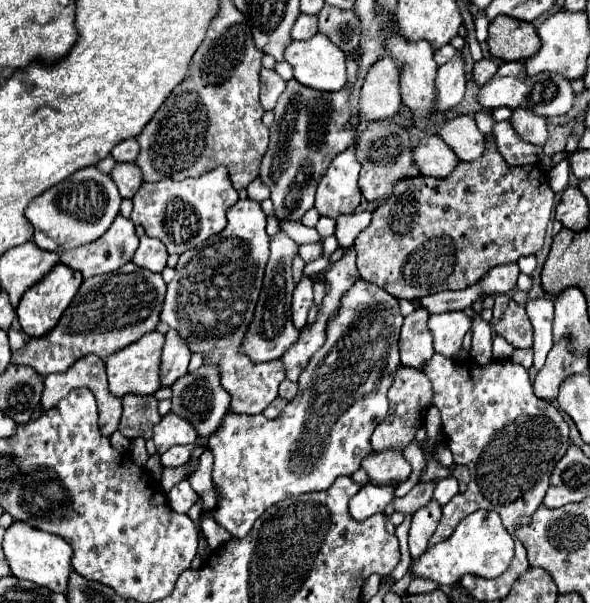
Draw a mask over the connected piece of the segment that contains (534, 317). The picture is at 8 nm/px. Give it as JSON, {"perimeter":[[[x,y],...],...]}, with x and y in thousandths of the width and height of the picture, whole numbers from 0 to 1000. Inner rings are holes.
{"perimeter":[[[925,486],[922,493],[898,496],[892,502],[892,519],[905,542],[905,609],[919,612],[925,589],[936,575],[936,522],[939,522],[936,493]]]}

